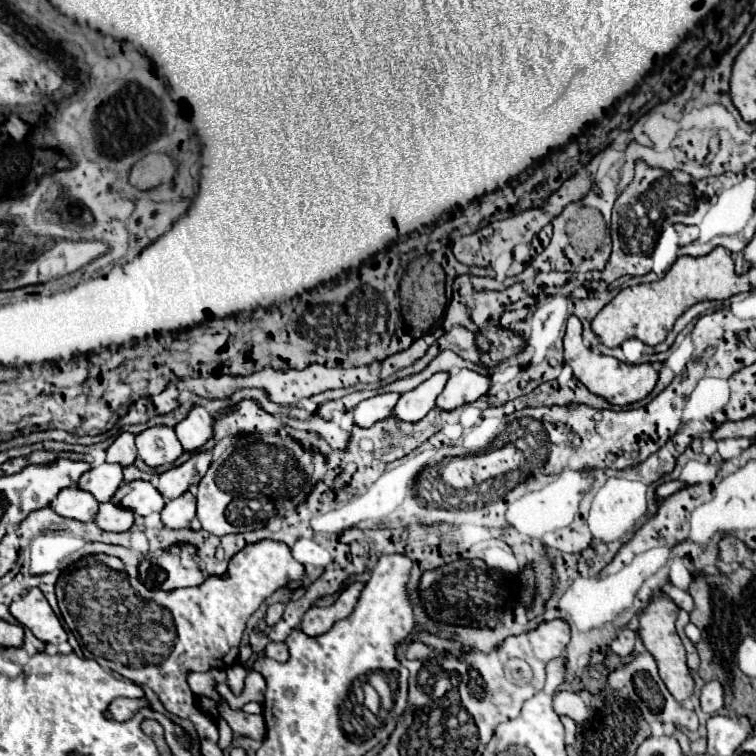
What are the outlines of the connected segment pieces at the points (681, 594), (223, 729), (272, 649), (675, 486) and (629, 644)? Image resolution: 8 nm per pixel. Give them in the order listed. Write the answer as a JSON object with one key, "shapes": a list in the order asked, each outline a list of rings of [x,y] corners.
{"shapes":[[[[666,584],[666,588],[664,588],[664,590],[666,590],[666,592],[668,592],[668,596],[676,602],[676,606],[678,606],[678,608],[684,608],[686,612],[690,612],[690,610],[694,608],[692,596],[690,596],[686,590],[682,590],[682,588],[674,586],[674,584]]],[[[218,718],[218,730],[220,730],[220,740],[218,740],[218,746],[224,750],[224,748],[228,748],[230,746],[230,742],[232,742],[232,728],[224,722],[224,720],[220,720]]],[[[270,642],[266,646],[266,652],[264,652],[268,658],[274,658],[278,662],[286,662],[288,660],[288,646],[286,644],[276,644],[276,642]]],[[[679,480],[668,481],[658,486],[655,493],[659,499],[665,499],[685,486],[686,484]]],[[[622,630],[616,638],[614,638],[614,642],[610,644],[610,648],[612,648],[612,652],[616,652],[618,656],[628,656],[628,654],[632,654],[632,650],[634,650],[634,638],[636,638],[636,634],[632,632],[632,630]]]]}

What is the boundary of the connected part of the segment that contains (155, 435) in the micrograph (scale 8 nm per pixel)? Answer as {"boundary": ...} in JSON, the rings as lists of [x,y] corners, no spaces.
{"boundary":[[[152,426],[136,434],[136,448],[138,456],[148,466],[162,466],[172,464],[184,450],[170,426]]]}

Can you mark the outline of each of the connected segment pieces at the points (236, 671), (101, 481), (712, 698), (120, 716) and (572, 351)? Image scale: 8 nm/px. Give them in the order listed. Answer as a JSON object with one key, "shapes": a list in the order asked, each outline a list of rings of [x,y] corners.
{"shapes":[[[[236,664],[236,666],[228,668],[226,674],[228,674],[228,686],[232,688],[232,692],[234,692],[234,694],[240,694],[240,690],[242,690],[242,686],[244,686],[244,676],[248,674],[246,666],[244,666],[244,664]]],[[[104,462],[102,466],[96,466],[96,468],[90,468],[88,472],[84,472],[82,478],[78,480],[78,486],[82,490],[92,492],[98,502],[108,502],[112,498],[112,494],[118,490],[118,486],[122,484],[122,480],[124,480],[122,466]]],[[[712,680],[702,688],[700,704],[706,714],[716,714],[724,706],[724,688],[720,686],[720,682]]],[[[116,698],[108,710],[106,710],[106,718],[108,720],[118,720],[118,722],[126,722],[130,720],[138,710],[148,708],[150,702],[146,702],[146,698]]],[[[576,316],[568,318],[568,328],[566,328],[566,336],[564,336],[564,360],[566,360],[566,364],[572,366],[574,376],[592,394],[606,398],[614,406],[626,406],[626,404],[632,404],[636,400],[646,398],[658,382],[658,370],[654,370],[654,366],[650,362],[626,364],[626,362],[620,362],[612,356],[592,352],[590,346],[586,346],[582,342],[582,322]]]]}

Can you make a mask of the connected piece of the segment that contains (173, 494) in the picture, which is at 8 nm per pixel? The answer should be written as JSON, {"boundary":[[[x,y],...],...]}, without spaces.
{"boundary":[[[212,450],[196,452],[196,454],[192,454],[190,460],[186,460],[178,468],[170,468],[170,470],[162,472],[156,488],[160,490],[160,494],[166,500],[178,498],[192,486],[198,486],[200,478],[206,474],[210,464],[212,464]]]}

